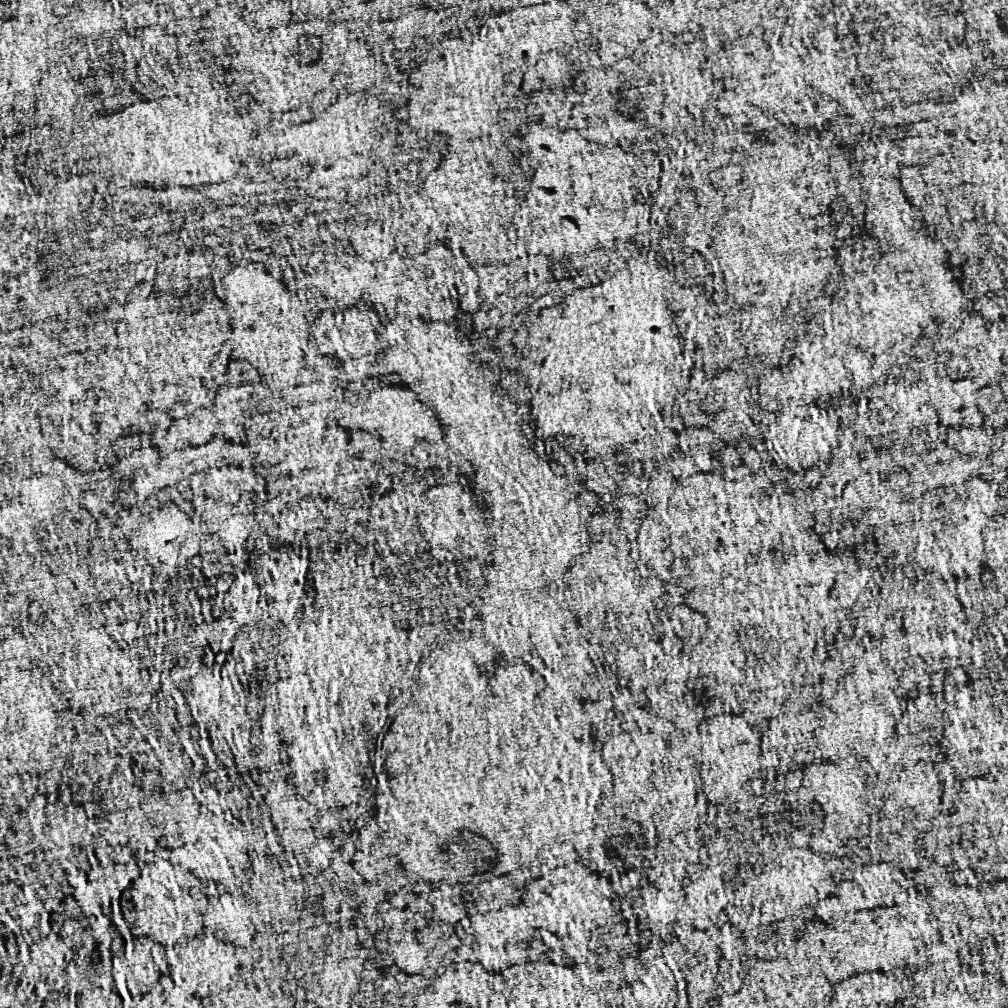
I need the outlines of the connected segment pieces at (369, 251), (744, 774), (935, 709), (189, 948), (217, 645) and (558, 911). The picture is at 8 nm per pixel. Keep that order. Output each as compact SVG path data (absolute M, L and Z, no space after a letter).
M375 224L361 226L357 230L351 246L353 246L353 252L365 262L379 260L381 256L387 256L395 250L393 234L379 228L379 226L375 226Z
M719 712L699 722L699 752L701 752L701 784L709 802L717 804L743 784L757 766L759 736L737 714Z
M933 672L931 686L927 692L919 692L919 696L907 702L901 718L895 724L897 732L921 732L925 728L937 726L947 714L947 700L943 696L943 682Z
M211 934L191 938L189 942L183 942L183 944L169 946L165 952L165 962L173 982L197 998L225 992L231 980L235 978L235 974L239 972L239 958L233 950L233 944L221 938L215 938Z
M219 616L219 618L209 620L207 622L207 642L209 642L209 648L213 652L229 650L231 642L235 638L235 630L237 630L237 624L231 618L227 618L227 616Z
M583 860L559 866L551 870L547 876L535 878L523 890L521 904L531 912L535 928L553 932L565 948L565 954L575 958L577 962L583 960L587 942L591 934L603 926L611 912L613 912L613 892L605 876L591 872Z

